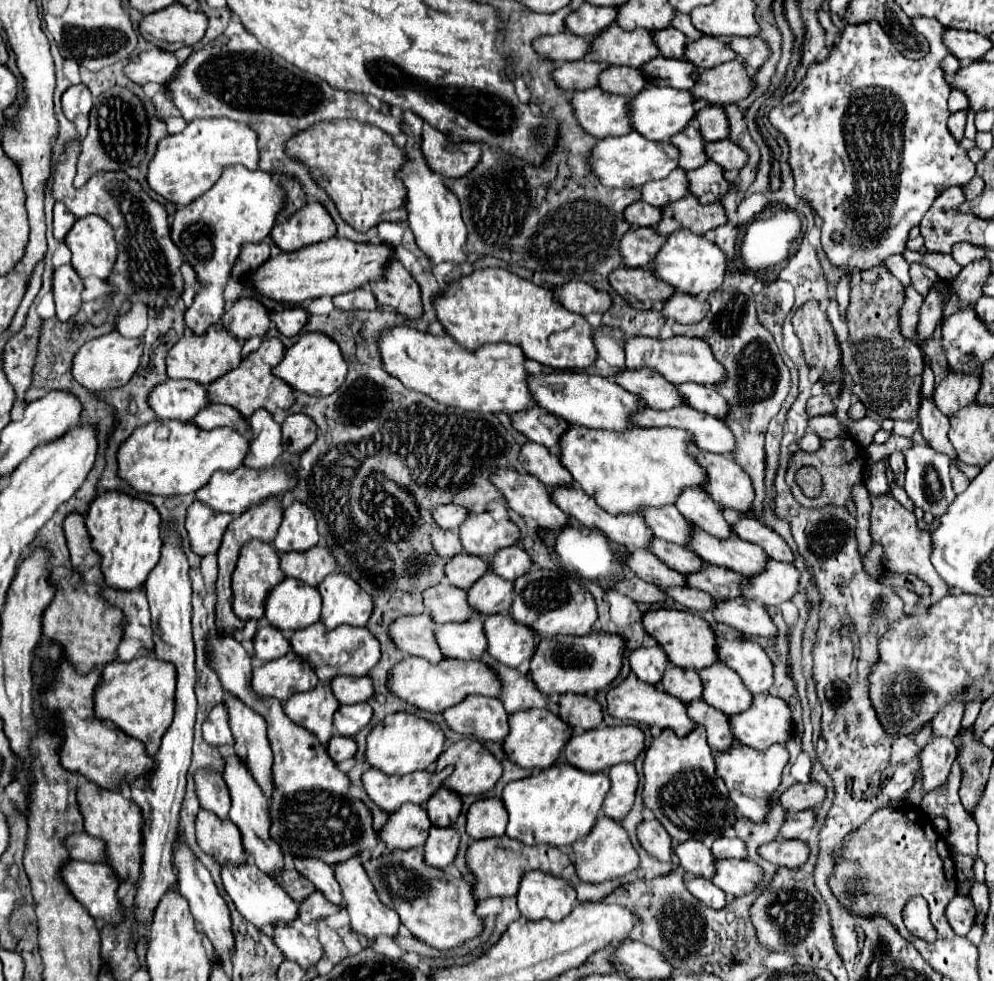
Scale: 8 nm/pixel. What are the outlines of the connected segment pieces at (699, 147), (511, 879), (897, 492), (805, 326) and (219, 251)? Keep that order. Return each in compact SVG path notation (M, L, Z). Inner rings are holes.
M690 121L686 129L670 137L670 145L674 145L680 151L678 165L686 171L696 169L708 161L708 157L704 157L704 139L700 137L700 131L694 121Z
M492 837L472 841L466 851L466 867L476 877L474 883L474 897L488 899L488 897L514 897L518 893L518 883L524 873L540 869L544 873L560 875L564 867L570 865L570 857L552 845L520 845L518 841L508 841L508 837Z
M892 483L892 485L890 485L890 495L892 495L892 497L894 497L902 507L906 507L908 511L912 511L912 509L914 509L914 505L912 505L912 501L908 501L908 495L904 493L904 489L902 489L902 487L898 487L896 483Z
M806 301L802 307L796 309L796 313L792 315L792 327L802 343L802 353L804 353L804 359L810 367L816 367L820 371L820 381L822 383L830 383L830 389L828 389L828 395L836 401L838 395L840 395L840 389L850 389L850 383L848 383L848 373L846 373L846 367L842 363L842 347L838 343L838 337L828 321L828 315L820 309L818 301Z
M242 165L224 167L214 187L192 201L192 205L180 207L170 227L170 237L180 249L184 259L194 267L202 291L196 295L192 307L184 315L186 329L194 335L204 335L206 329L222 319L224 313L224 287L230 279L230 269L238 259L242 243L262 241L276 223L276 215L282 209L284 191L270 179L268 173L256 169L244 169Z

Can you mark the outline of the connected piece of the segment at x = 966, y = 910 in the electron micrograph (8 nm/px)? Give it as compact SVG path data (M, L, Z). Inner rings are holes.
M956 895L946 907L946 919L956 935L966 935L974 923L974 903L966 895Z

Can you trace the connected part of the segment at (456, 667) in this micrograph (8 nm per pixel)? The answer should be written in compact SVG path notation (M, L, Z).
M406 657L396 663L388 675L388 689L394 691L402 701L430 713L442 713L448 707L458 705L468 695L490 695L500 693L500 683L494 673L480 661L460 661L442 659L440 663L430 663L422 657Z

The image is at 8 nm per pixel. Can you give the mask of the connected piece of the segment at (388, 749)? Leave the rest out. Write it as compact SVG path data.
M394 713L384 717L368 733L364 757L372 769L378 769L386 775L408 775L414 771L428 769L442 753L444 741L446 741L444 733L438 725L426 719L416 719L414 715L408 715L408 713Z

